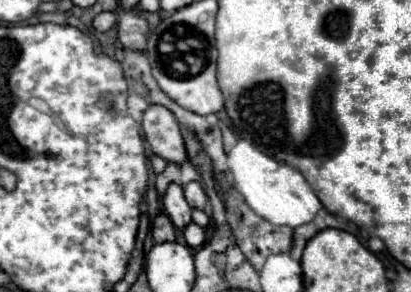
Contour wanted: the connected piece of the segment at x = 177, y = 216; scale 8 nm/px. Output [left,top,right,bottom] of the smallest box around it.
[163,184,193,230]

